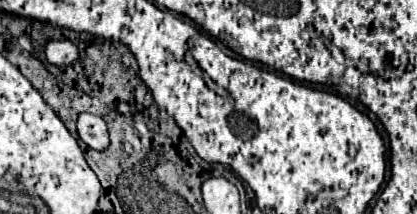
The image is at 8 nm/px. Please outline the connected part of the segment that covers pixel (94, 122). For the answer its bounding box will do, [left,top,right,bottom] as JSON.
[77,114,109,150]

